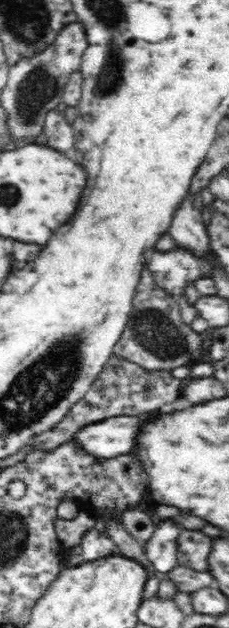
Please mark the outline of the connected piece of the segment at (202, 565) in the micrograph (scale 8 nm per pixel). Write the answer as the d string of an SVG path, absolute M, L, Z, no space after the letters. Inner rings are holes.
M183 529L180 533L177 554L179 565L195 570L208 570L213 538L201 534L199 530Z

